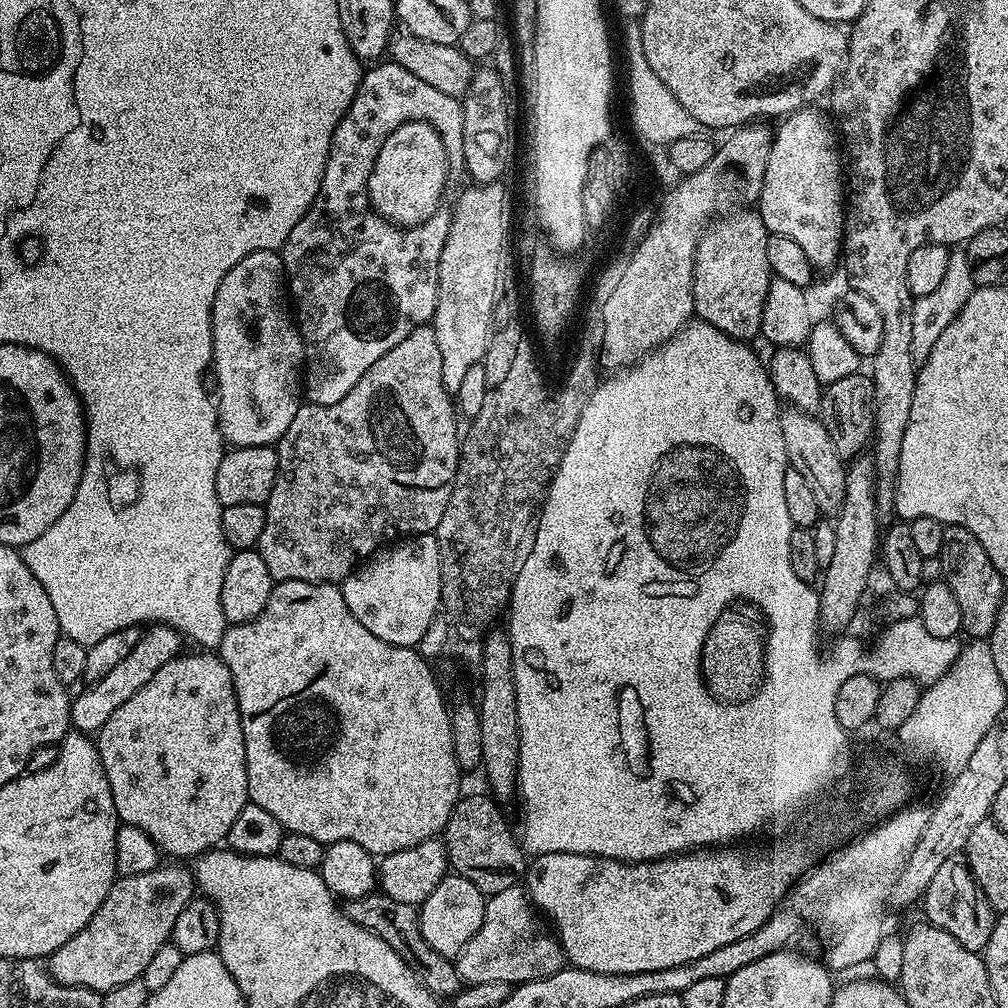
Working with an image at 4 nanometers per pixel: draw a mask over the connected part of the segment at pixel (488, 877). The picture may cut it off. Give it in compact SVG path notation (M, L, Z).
M461 795L444 828L442 839L448 851L448 863L455 875L474 882L485 897L498 894L507 887L519 885L526 876L526 853L521 841L512 833L504 812L491 795Z

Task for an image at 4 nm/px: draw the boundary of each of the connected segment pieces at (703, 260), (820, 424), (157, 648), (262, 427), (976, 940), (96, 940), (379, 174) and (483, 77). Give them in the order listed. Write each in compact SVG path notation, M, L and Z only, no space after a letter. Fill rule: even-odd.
M752 210L742 213L740 220L722 221L713 236L701 235L696 242L692 267L695 315L703 323L741 342L752 342L760 336L762 310L774 278L766 254L769 235L759 211Z
M789 407L781 411L780 425L788 463L791 468L798 470L798 474L805 476L806 482L810 482L810 487L818 498L821 513L839 513L846 490L846 464L834 446L832 436L828 433L827 423L819 415Z
M153 623L145 627L134 650L130 650L130 654L126 654L126 658L122 658L122 662L118 662L118 666L114 666L114 670L106 674L106 678L95 681L77 700L75 697L71 701L71 727L80 734L99 733L110 714L118 710L118 706L122 706L129 698L134 698L134 694L138 694L138 690L142 690L142 686L146 686L146 682L150 682L150 678L154 678L154 674L158 674L158 670L162 670L166 662L181 655L180 640L182 641L181 633L168 624Z
M258 250L254 254L246 254L234 270L222 278L222 286L218 286L218 294L214 294L214 306L212 307L212 359L214 372L216 368L216 380L220 383L220 404L218 400L218 423L221 437L229 445L237 448L249 448L250 446L272 446L286 434L290 422L294 422L294 414L298 414L302 403L302 369L305 362L304 339L300 336L300 330L296 327L293 317L290 315L290 304L286 299L286 277L284 275L284 258L279 251Z
M956 858L942 862L942 866L935 872L930 886L926 886L922 897L923 904L923 919L927 923L946 930L946 934L951 934L958 942L962 942L962 946L966 946L966 950L983 953L996 925L997 913L992 911L990 902L977 886L976 879L969 872L967 863Z
M157 866L153 872L143 872L137 876L120 876L111 890L106 894L102 906L90 918L90 922L70 942L66 942L51 956L47 957L46 968L53 980L70 988L89 988L101 994L112 988L120 987L131 980L143 977L150 958L154 958L157 950L169 943L174 930L174 922L178 922L178 914L193 903L194 876L184 868L164 868Z
M410 120L400 125L387 136L379 148L378 158L368 175L368 200L372 208L384 220L399 227L412 227L424 220L424 212L431 212L432 204L436 204L436 196L445 193L448 178L450 157L445 150L441 136L428 124L421 120Z
M480 66L473 71L472 81L464 91L460 109L464 135L462 164L468 167L475 183L497 183L501 179L500 175L512 164L512 112L508 109L508 96L509 89L504 88L495 67Z

